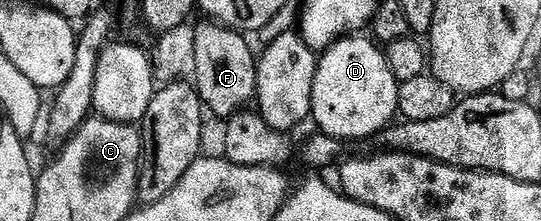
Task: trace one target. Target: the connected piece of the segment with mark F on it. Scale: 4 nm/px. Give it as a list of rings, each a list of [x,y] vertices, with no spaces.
[[[202,20],[194,26],[194,62],[192,84],[203,107],[227,119],[255,97],[257,59],[243,33],[212,20]]]

